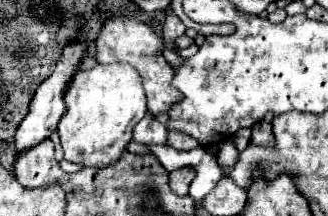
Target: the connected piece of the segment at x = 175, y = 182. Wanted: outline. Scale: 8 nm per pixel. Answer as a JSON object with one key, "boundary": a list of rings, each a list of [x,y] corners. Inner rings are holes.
{"boundary":[[[179,168],[179,170],[173,170],[173,172],[171,172],[171,176],[169,176],[169,186],[171,186],[171,190],[173,190],[175,194],[185,196],[193,178],[195,178],[195,170],[193,170],[193,168]]]}

